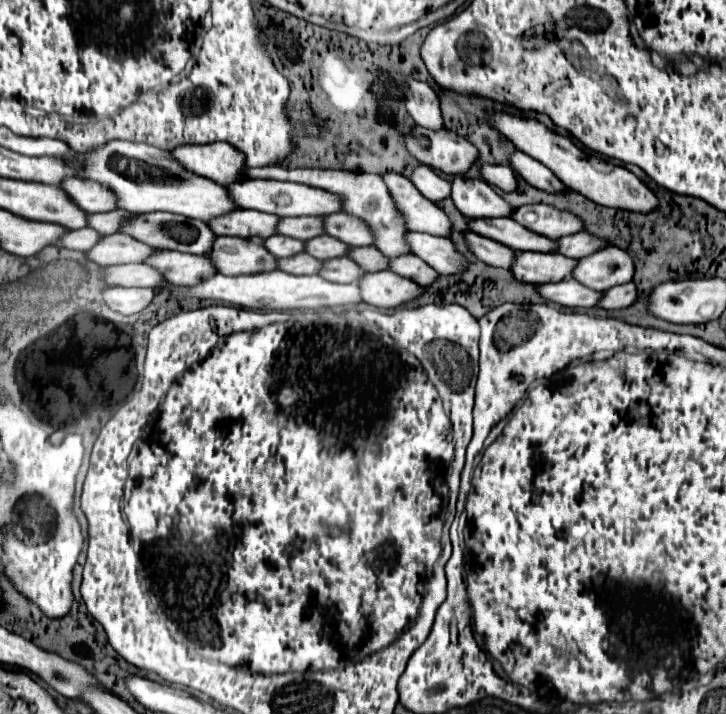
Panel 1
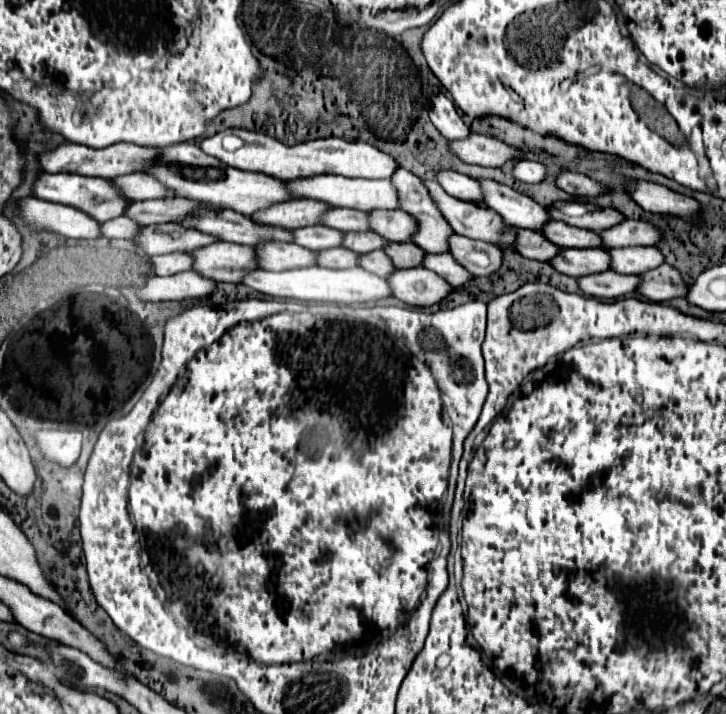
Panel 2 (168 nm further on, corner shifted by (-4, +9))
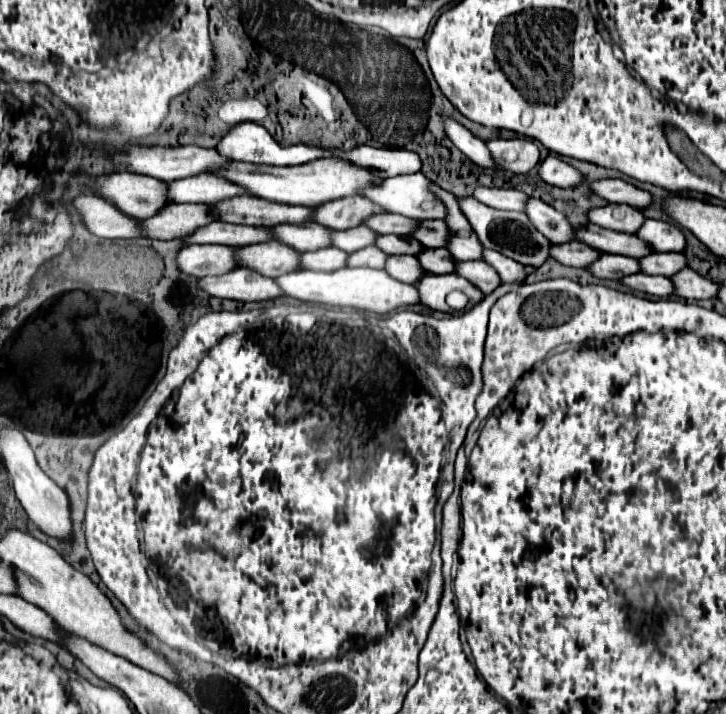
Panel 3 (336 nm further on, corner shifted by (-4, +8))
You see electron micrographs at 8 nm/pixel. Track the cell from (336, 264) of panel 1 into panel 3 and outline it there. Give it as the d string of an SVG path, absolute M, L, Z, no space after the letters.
M390 256L386 264L386 272L406 284L416 284L426 270L420 266L420 260L416 256Z

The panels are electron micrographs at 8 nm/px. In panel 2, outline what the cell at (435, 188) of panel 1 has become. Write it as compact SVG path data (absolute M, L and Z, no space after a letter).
M438 171L436 181L444 187L444 191L454 195L456 199L482 201L476 179L470 179L468 175L462 175L462 173L456 173L456 171Z

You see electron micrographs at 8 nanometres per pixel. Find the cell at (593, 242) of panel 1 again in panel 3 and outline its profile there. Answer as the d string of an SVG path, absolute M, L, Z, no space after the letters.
M646 220L640 232L636 232L642 240L652 244L656 252L684 252L686 238L684 232L670 222L662 220Z

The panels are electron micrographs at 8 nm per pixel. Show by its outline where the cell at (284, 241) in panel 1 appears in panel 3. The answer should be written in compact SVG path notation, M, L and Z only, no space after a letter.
M358 226L352 230L334 230L332 232L332 242L334 246L346 250L346 252L356 252L366 246L372 246L376 242L378 234L370 230L368 226Z

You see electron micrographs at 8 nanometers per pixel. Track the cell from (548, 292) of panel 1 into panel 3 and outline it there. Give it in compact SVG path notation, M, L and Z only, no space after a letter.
M632 274L628 278L622 280L622 284L640 290L644 294L652 294L652 296L660 296L660 298L668 298L674 296L674 284L670 278L666 276L650 276L650 274Z

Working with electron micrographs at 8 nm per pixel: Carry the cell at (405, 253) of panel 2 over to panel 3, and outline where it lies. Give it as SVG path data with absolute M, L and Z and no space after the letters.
M436 248L436 250L424 250L418 256L422 268L426 268L426 272L430 274L452 274L456 272L454 268L454 258L448 252L448 248Z

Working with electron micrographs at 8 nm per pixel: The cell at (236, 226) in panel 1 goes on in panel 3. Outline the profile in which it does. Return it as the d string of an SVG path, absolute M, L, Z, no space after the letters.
M350 196L318 206L314 210L314 222L334 230L346 230L346 228L356 228L370 216L384 212L386 212L384 208L380 208L372 200L366 200L364 196Z

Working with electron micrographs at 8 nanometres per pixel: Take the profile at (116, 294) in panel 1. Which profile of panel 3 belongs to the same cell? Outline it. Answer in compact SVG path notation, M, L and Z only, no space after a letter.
M238 268L224 276L206 276L198 280L198 286L218 298L232 298L240 302L262 302L284 296L276 280L266 278L250 268Z

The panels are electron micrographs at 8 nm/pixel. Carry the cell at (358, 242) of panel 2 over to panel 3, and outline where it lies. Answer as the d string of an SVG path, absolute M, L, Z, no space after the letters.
M380 236L376 240L376 246L380 250L386 250L390 256L392 254L414 254L418 256L418 252L424 252L424 246L420 242L416 242L416 238L398 238L398 236Z

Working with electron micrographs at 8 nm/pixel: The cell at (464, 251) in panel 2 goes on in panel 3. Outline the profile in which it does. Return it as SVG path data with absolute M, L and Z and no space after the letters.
M484 250L484 260L490 266L496 268L496 272L502 278L502 282L506 282L506 284L514 284L514 282L522 284L526 280L526 276L528 276L520 262L508 258L508 256L504 256L504 254L496 252L496 250Z

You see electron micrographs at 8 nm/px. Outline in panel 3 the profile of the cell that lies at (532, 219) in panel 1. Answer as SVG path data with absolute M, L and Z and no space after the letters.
M608 204L602 208L594 208L592 212L588 212L588 218L598 226L630 234L636 234L646 220L638 208L632 208L628 204Z

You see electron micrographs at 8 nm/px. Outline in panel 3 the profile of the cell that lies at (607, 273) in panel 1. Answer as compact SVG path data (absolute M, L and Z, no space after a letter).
M652 252L644 258L640 258L642 272L644 274L660 274L660 276L674 276L682 268L688 266L688 260L684 254L678 252Z

